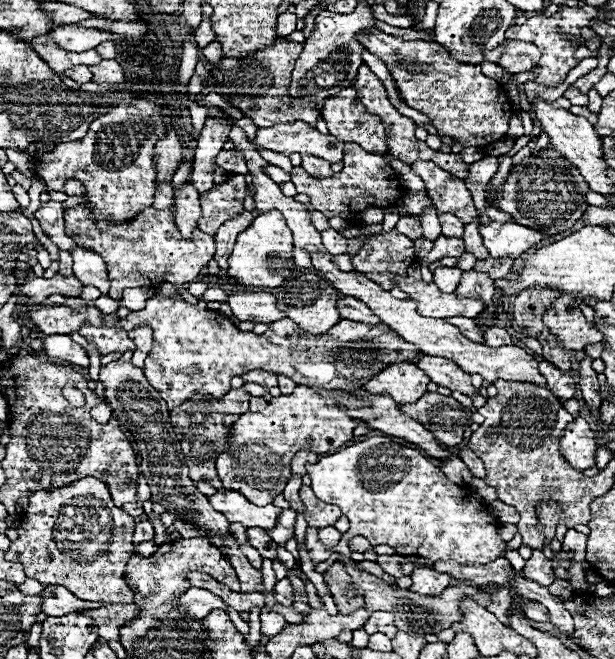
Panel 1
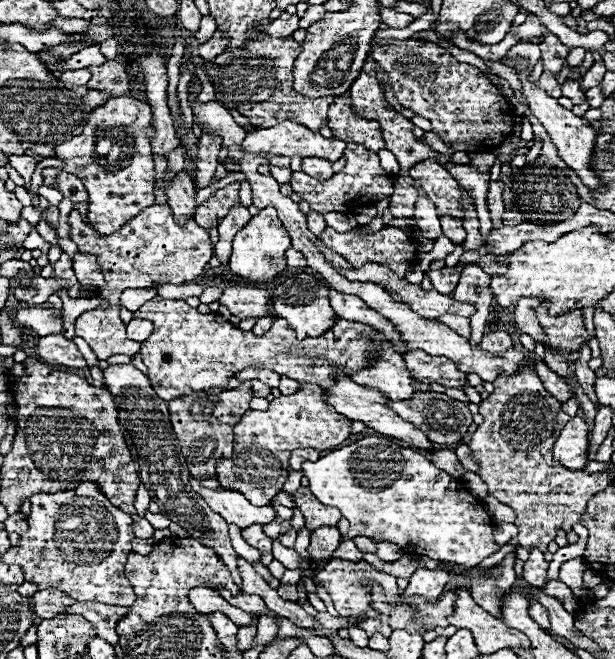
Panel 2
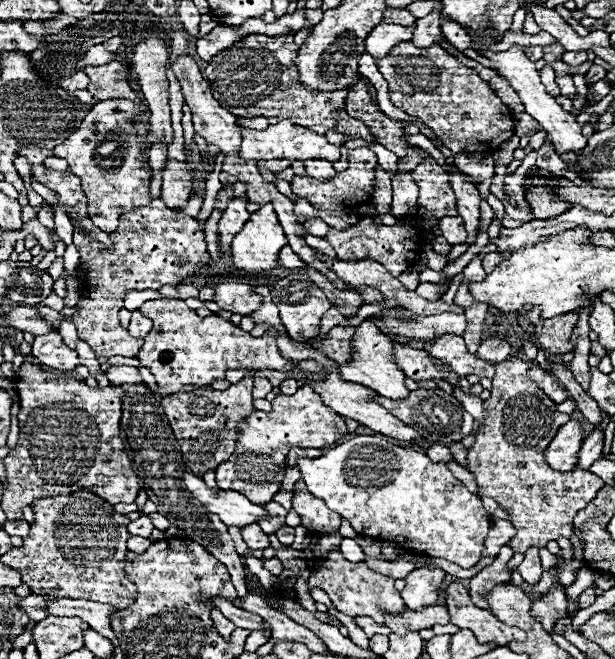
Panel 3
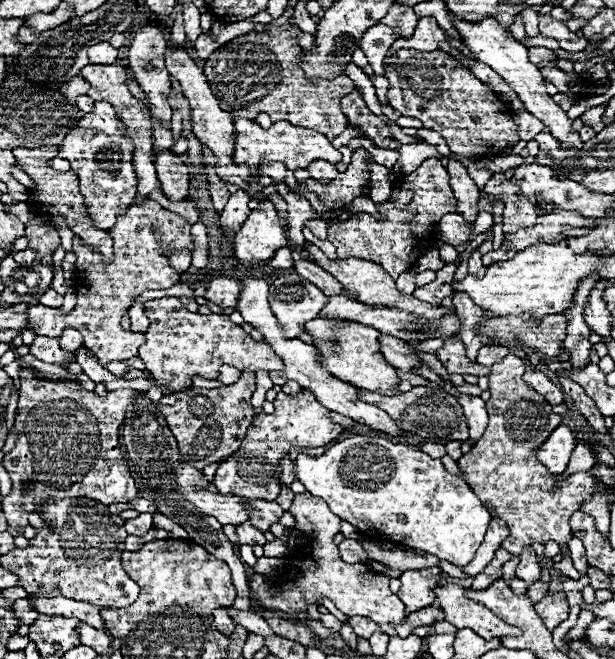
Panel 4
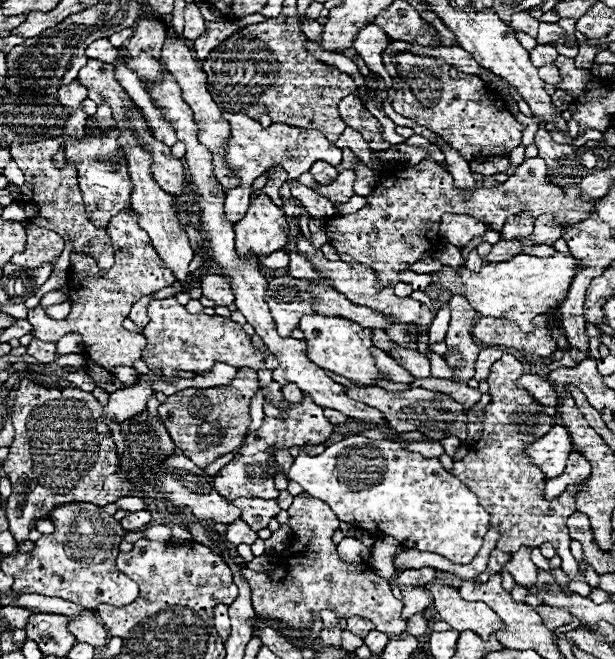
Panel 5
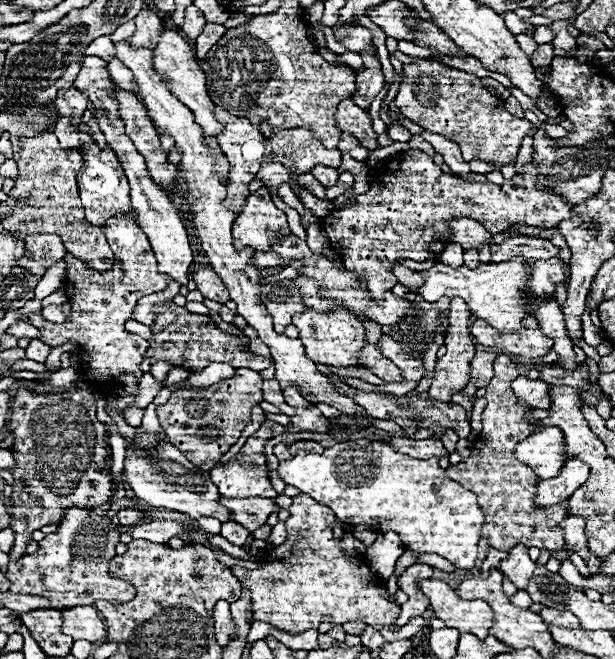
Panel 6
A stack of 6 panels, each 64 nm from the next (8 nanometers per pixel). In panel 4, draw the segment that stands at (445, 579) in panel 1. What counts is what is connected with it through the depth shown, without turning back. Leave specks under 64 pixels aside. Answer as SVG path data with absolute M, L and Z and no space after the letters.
M438 566L420 568L420 570L406 570L400 580L402 588L398 596L406 604L406 612L416 612L426 606L432 606L436 600L434 588L438 586L442 570Z

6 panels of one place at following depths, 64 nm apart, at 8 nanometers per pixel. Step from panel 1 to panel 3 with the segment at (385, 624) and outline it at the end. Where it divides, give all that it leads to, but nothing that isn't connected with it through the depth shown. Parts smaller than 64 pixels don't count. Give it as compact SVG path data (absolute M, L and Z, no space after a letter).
M360 618L360 620L354 620L364 632L366 632L366 636L370 638L370 636L374 636L374 634L390 634L392 630L390 628L386 628L386 626L380 626L380 624L374 624L374 620L370 620L370 618Z

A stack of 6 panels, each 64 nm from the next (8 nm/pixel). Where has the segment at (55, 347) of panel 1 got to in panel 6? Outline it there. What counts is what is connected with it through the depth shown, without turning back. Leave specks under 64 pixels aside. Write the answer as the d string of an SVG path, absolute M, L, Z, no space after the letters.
M34 338L34 340L30 340L30 346L26 348L26 358L34 360L34 362L46 362L50 352L52 352L52 346Z

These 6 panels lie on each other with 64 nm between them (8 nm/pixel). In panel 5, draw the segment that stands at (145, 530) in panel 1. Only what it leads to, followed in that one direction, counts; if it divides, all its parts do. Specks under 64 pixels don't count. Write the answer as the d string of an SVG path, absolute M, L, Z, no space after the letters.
M148 510L130 512L126 518L122 518L122 526L126 532L140 532L150 524L150 520L152 520L152 514Z

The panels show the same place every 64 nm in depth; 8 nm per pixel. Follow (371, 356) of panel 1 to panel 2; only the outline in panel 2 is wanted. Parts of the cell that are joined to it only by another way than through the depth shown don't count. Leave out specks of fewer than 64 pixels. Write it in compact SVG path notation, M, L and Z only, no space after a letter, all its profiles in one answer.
M160 296L136 310L134 318L144 318L154 324L152 336L142 343L139 352L148 366L148 378L162 400L174 400L194 392L224 392L228 380L248 366L278 372L300 384L330 388L334 386L338 372L350 376L352 372L368 368L376 360L376 350L380 346L394 348L398 354L410 350L408 346L392 344L382 332L350 320L338 320L324 336L298 340L286 320L276 318L264 336L256 336L252 332L242 332L218 313L200 314L184 300L166 300Z

